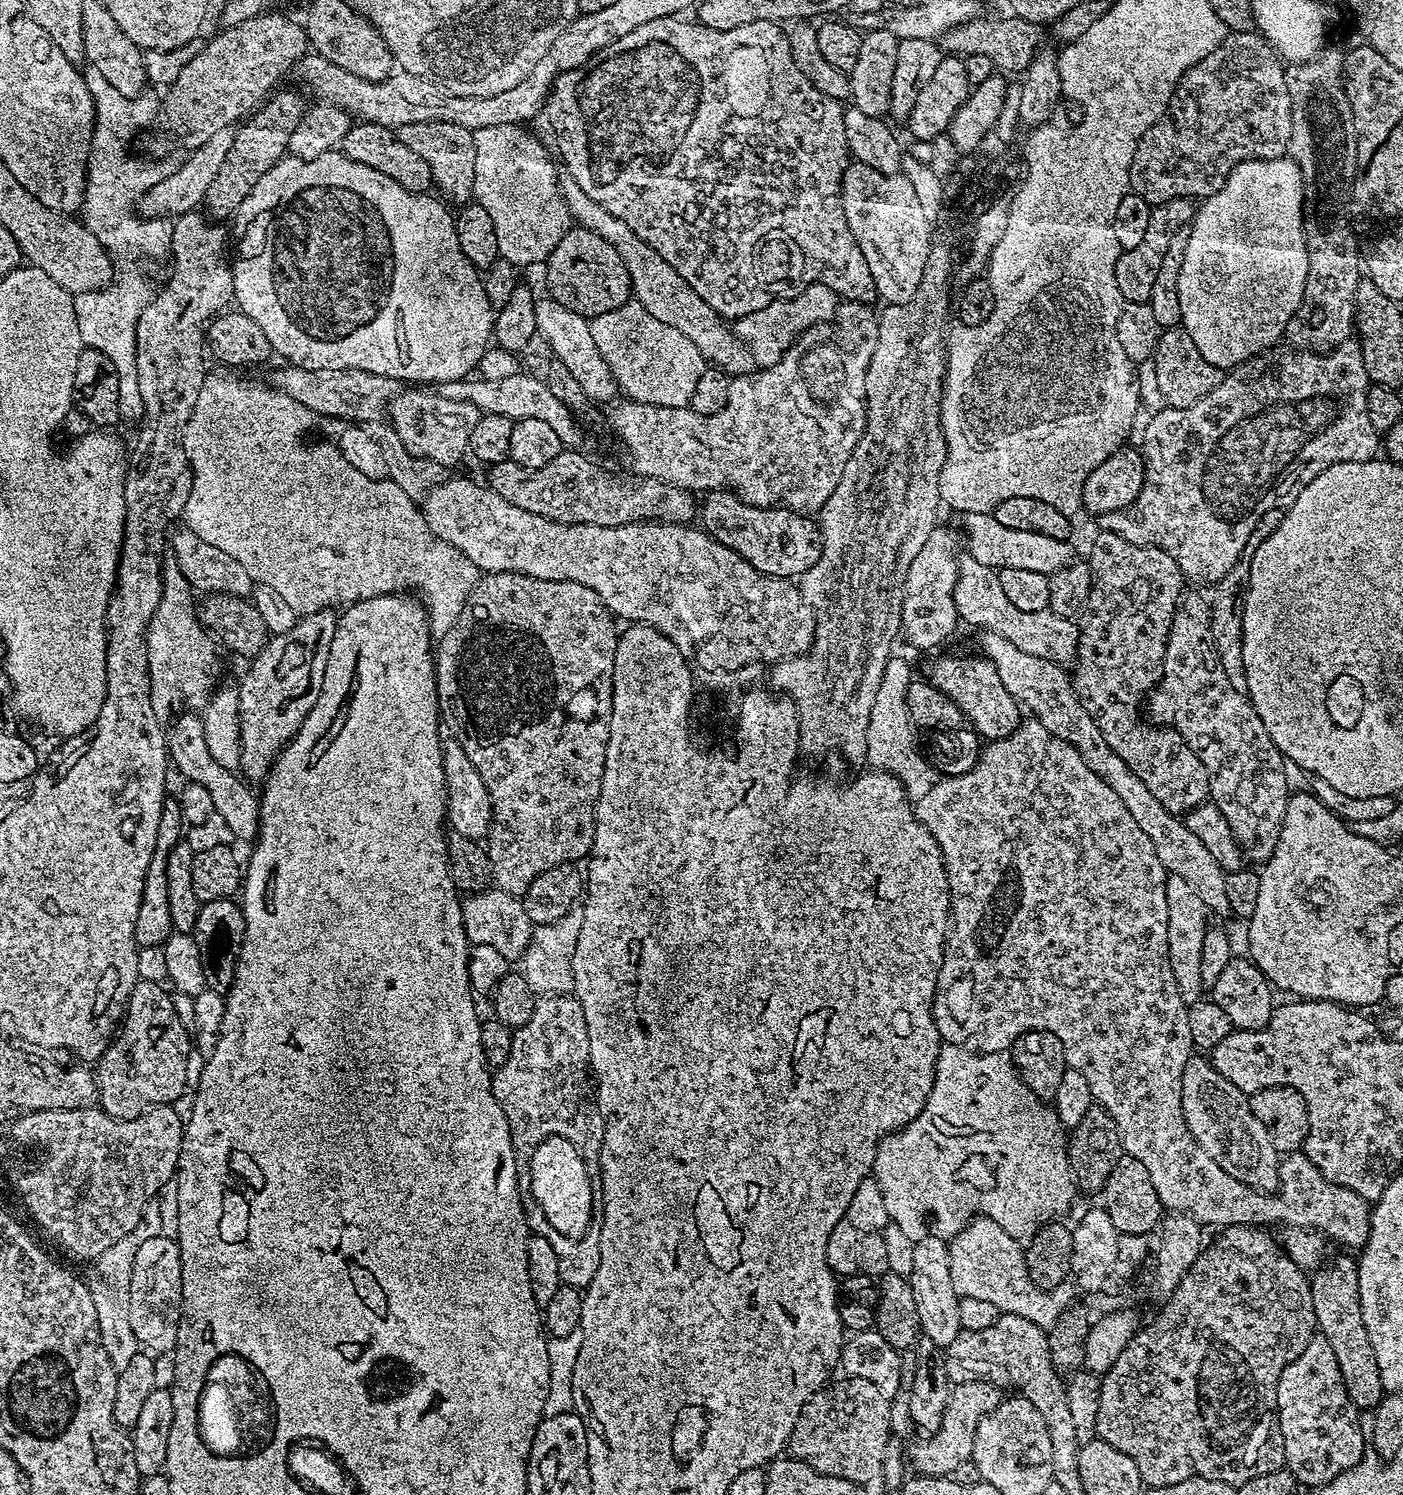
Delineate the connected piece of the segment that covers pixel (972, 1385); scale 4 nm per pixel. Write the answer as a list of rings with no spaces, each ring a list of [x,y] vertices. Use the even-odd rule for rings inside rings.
[[[962,1382],[951,1389],[951,1396],[946,1402],[941,1424],[936,1432],[931,1433],[926,1440],[920,1440],[912,1448],[910,1464],[922,1476],[951,1477],[953,1470],[961,1462],[972,1458],[974,1450],[974,1430],[978,1430],[978,1422],[999,1406],[1002,1399],[1001,1389],[995,1388],[990,1382]]]

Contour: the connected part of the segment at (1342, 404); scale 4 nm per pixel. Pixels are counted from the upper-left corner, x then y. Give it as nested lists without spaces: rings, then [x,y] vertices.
[[[1356,338],[1343,340],[1336,348],[1325,352],[1314,352],[1311,350],[1297,350],[1291,346],[1273,347],[1271,350],[1265,350],[1259,356],[1252,356],[1249,360],[1244,360],[1237,364],[1221,379],[1210,394],[1198,398],[1185,408],[1164,407],[1161,412],[1153,412],[1150,418],[1150,424],[1146,426],[1144,435],[1138,441],[1138,447],[1142,458],[1144,459],[1144,481],[1142,490],[1138,490],[1138,498],[1130,506],[1122,510],[1108,512],[1105,516],[1099,517],[1098,524],[1103,531],[1114,532],[1126,538],[1126,542],[1135,544],[1151,544],[1161,548],[1174,562],[1178,562],[1180,571],[1184,573],[1185,581],[1194,583],[1196,586],[1211,586],[1229,575],[1232,568],[1240,560],[1240,555],[1249,547],[1248,539],[1252,536],[1252,527],[1256,524],[1256,519],[1275,502],[1279,496],[1284,496],[1288,492],[1288,483],[1295,478],[1299,472],[1308,472],[1315,474],[1321,468],[1328,467],[1329,464],[1338,462],[1362,462],[1371,460],[1377,455],[1381,447],[1382,440],[1376,431],[1376,427],[1370,422],[1370,414],[1366,414],[1366,394],[1370,387],[1370,381],[1366,374],[1366,366],[1362,358],[1360,341]]]

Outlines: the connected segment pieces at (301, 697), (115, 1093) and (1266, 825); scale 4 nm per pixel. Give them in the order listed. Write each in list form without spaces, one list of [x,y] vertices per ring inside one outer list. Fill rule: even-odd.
[[[318,608],[301,615],[290,630],[269,635],[261,652],[250,660],[244,677],[238,681],[238,768],[249,781],[263,781],[277,754],[299,730],[314,706],[322,686],[330,638],[334,636],[337,619],[332,608]]]
[[[137,980],[128,999],[122,1023],[104,1055],[99,1057],[100,1069],[97,1067],[94,1072],[99,1107],[116,1120],[129,1120],[138,1118],[147,1108],[175,1105],[176,1099],[183,1094],[184,1087],[188,1084],[188,1036],[189,1029],[178,1018],[169,989],[164,984]]]
[[[1185,591],[1176,603],[1176,613],[1170,622],[1164,667],[1160,670],[1158,686],[1147,693],[1148,712],[1146,716],[1157,726],[1172,728],[1194,750],[1208,772],[1208,795],[1211,803],[1218,806],[1222,818],[1230,826],[1241,849],[1252,860],[1263,862],[1270,858],[1280,833],[1280,827],[1286,814],[1290,789],[1284,773],[1284,755],[1274,746],[1266,726],[1254,710],[1245,693],[1230,686],[1226,670],[1222,670],[1220,659],[1214,646],[1214,634],[1210,630],[1209,597],[1203,591]]]

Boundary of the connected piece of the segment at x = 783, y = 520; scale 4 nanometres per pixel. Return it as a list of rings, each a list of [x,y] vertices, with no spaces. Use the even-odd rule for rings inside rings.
[[[709,490],[703,493],[701,500],[704,501],[698,504],[698,520],[700,516],[703,531],[746,558],[746,562],[750,562],[754,570],[762,570],[762,574],[799,578],[820,557],[822,537],[811,515],[783,506],[759,508],[742,502],[727,490]]]

